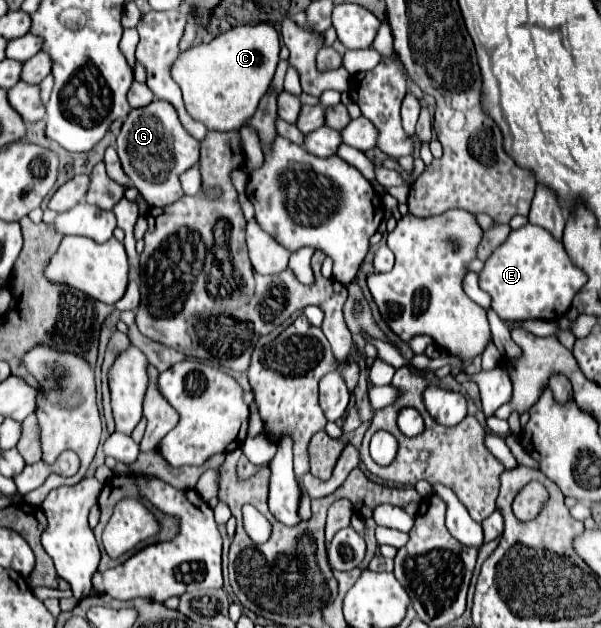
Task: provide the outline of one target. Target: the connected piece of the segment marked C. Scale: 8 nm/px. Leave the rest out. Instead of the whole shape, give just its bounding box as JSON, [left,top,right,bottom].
[169,23,279,131]

